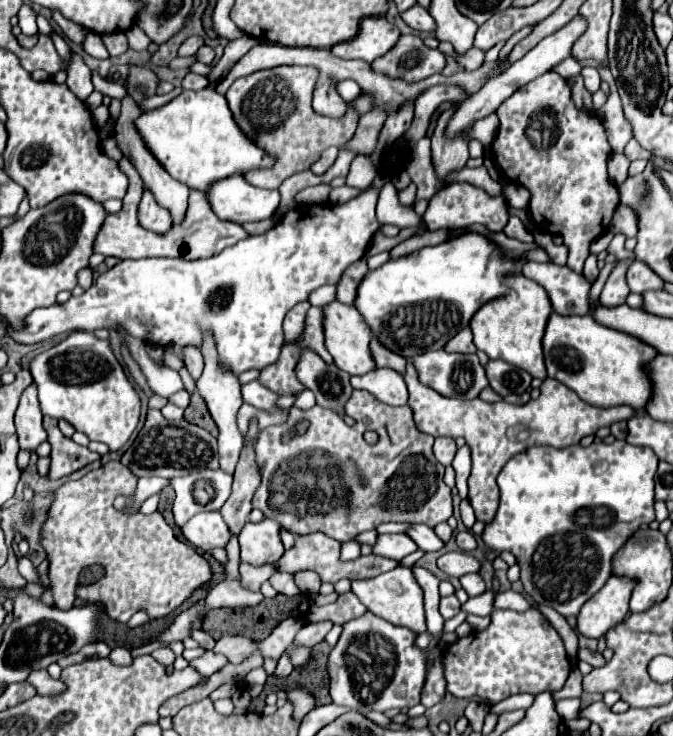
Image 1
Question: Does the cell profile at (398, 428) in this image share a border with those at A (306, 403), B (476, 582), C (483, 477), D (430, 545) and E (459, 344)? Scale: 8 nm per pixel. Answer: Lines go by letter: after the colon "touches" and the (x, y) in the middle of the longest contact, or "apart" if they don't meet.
A: touches (303, 409)
B: apart
C: touches (415, 423)
D: touches (423, 523)
E: apart

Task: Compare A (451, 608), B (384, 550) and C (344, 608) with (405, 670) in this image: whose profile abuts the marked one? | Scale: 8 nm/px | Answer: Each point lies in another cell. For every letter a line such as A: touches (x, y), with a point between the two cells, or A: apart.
A: apart
B: apart
C: touches (355, 617)

